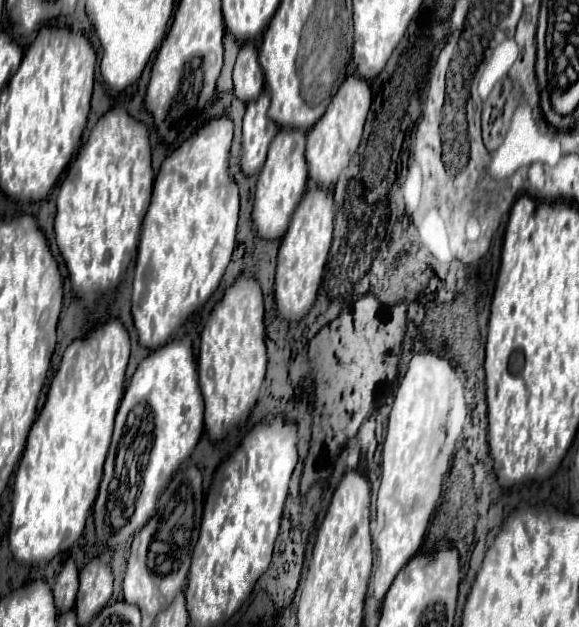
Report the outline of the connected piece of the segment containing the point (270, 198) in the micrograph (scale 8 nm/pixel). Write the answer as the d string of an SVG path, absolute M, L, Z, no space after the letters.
M282 128L276 134L276 138L272 140L272 146L268 150L268 160L258 176L254 208L252 208L252 222L256 226L256 234L268 242L282 240L282 236L286 234L288 224L292 220L292 214L306 192L308 174L306 174L306 162L304 162L304 144L306 144L304 130L284 130Z

